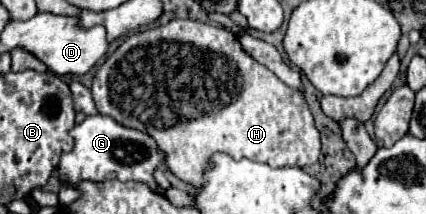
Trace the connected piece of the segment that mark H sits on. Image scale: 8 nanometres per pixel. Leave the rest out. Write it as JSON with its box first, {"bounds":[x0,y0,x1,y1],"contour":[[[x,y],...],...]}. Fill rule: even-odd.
{"bounds":[91,20,321,188],"contour":[[[171,20],[169,24],[127,36],[125,42],[99,66],[91,92],[99,114],[149,134],[157,142],[157,150],[165,154],[167,168],[195,188],[203,184],[201,172],[213,152],[227,152],[233,158],[249,158],[275,168],[305,168],[315,164],[321,152],[319,132],[301,92],[281,82],[269,68],[245,54],[233,32],[211,24]]]}

